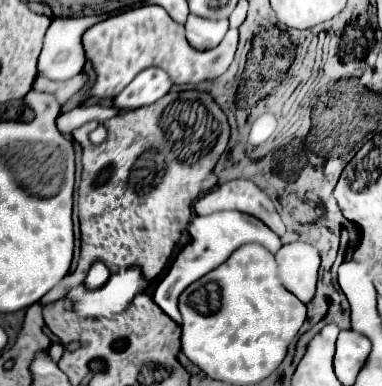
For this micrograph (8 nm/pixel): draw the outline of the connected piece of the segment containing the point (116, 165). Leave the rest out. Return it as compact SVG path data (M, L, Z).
M197 90L169 92L155 104L117 114L103 124L107 138L101 144L89 140L89 132L97 126L99 122L87 122L71 132L83 146L79 264L69 278L63 278L55 290L39 300L41 306L67 298L75 286L85 282L89 268L99 260L111 272L137 266L143 278L153 282L167 266L181 232L187 228L193 202L217 184L213 168L229 140L225 114L209 94Z

